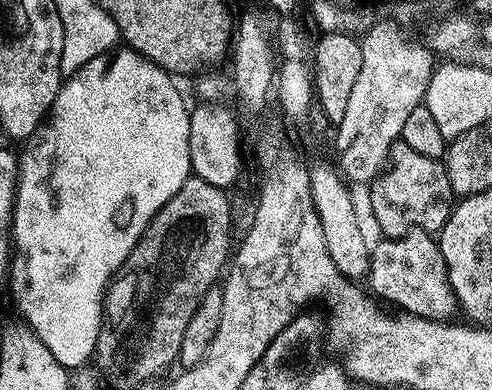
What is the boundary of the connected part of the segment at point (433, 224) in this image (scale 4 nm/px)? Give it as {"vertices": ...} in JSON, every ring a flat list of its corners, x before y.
{"vertices":[[401,140,390,147,388,160,375,181,371,182,368,191,372,217,377,227,384,232,381,234,385,238,405,237,416,229,439,234,454,204,454,194,443,160,426,159,426,155,418,155,418,151,406,147,406,143]]}

